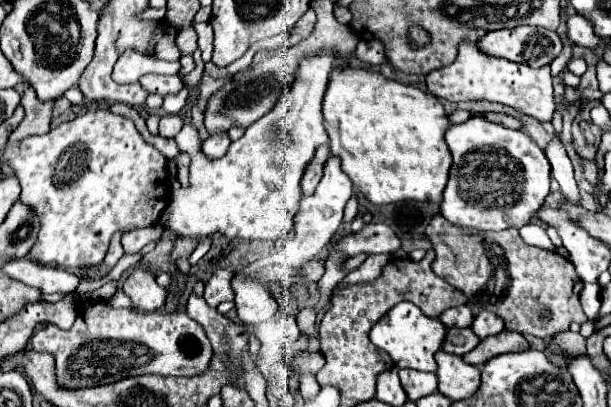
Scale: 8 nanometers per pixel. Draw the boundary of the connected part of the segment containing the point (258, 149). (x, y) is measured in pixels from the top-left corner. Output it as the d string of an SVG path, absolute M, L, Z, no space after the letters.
M322 53L304 59L298 65L298 79L292 81L292 85L284 91L276 107L252 123L244 137L234 141L228 147L228 153L220 159L206 159L200 151L198 143L198 133L194 131L192 125L184 125L178 135L174 137L176 145L180 151L188 151L192 157L190 163L190 187L188 189L178 189L170 195L170 213L168 221L164 223L166 229L170 229L176 235L214 235L214 233L224 233L226 237L234 239L270 239L278 241L284 235L290 233L294 227L294 215L298 211L298 203L302 199L302 189L300 189L300 177L304 173L304 167L312 159L314 151L318 145L328 143L326 139L326 129L324 129L324 119L322 119L322 95L326 93L326 85L330 81L334 65L334 55Z

